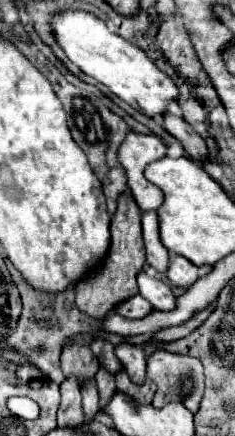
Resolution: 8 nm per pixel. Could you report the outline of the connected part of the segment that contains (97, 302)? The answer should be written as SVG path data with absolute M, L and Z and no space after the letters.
M123 193L119 199L117 213L113 215L111 221L111 251L109 257L105 259L103 267L99 267L93 275L83 279L81 283L75 285L75 305L79 311L93 319L105 319L123 299L139 293L137 289L137 275L143 269L145 263L145 249L143 249L143 239L141 239L141 211L137 203L133 201L131 193Z

